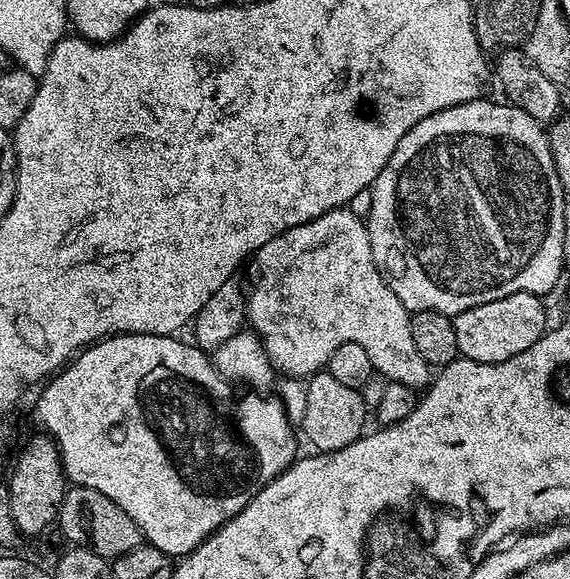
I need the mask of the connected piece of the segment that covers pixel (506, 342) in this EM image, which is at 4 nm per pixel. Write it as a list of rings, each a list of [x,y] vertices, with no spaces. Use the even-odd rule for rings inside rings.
[[[527,292],[508,294],[508,298],[500,298],[496,302],[484,302],[480,306],[472,306],[452,317],[456,326],[456,346],[461,359],[472,362],[495,364],[508,362],[508,358],[516,358],[516,354],[524,354],[528,346],[536,343],[546,331],[546,308],[543,297],[533,296]]]

